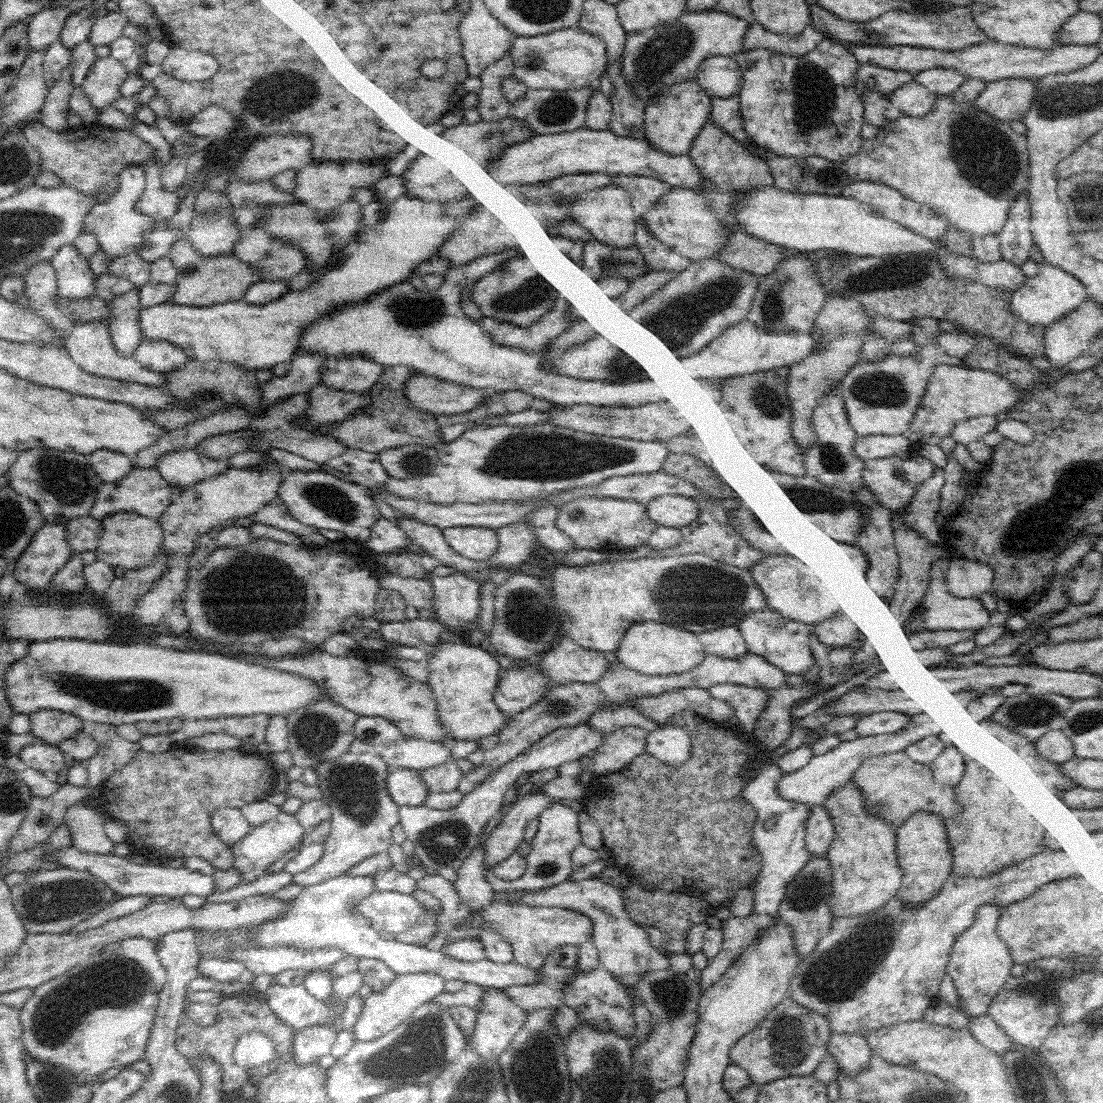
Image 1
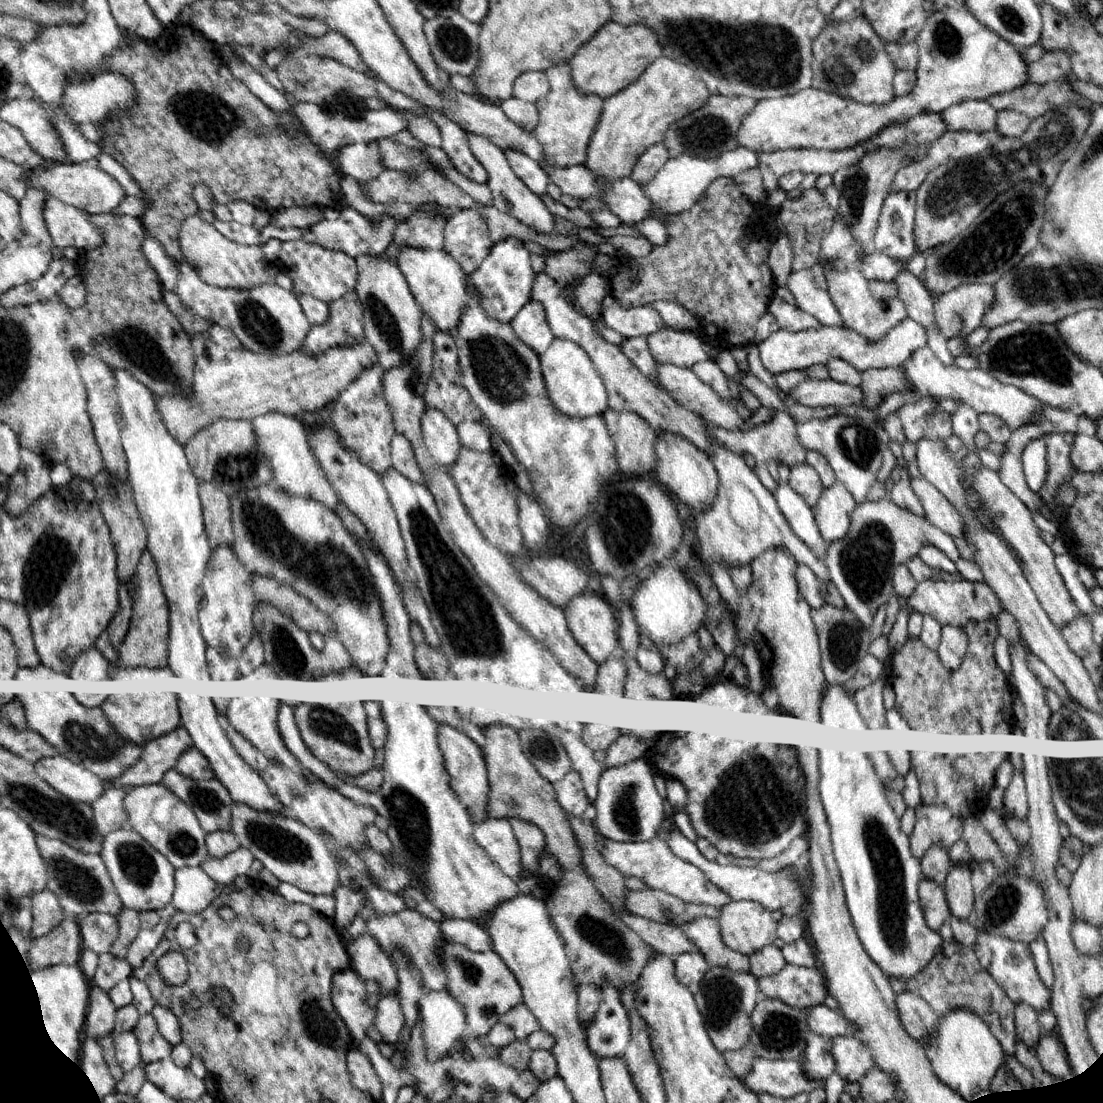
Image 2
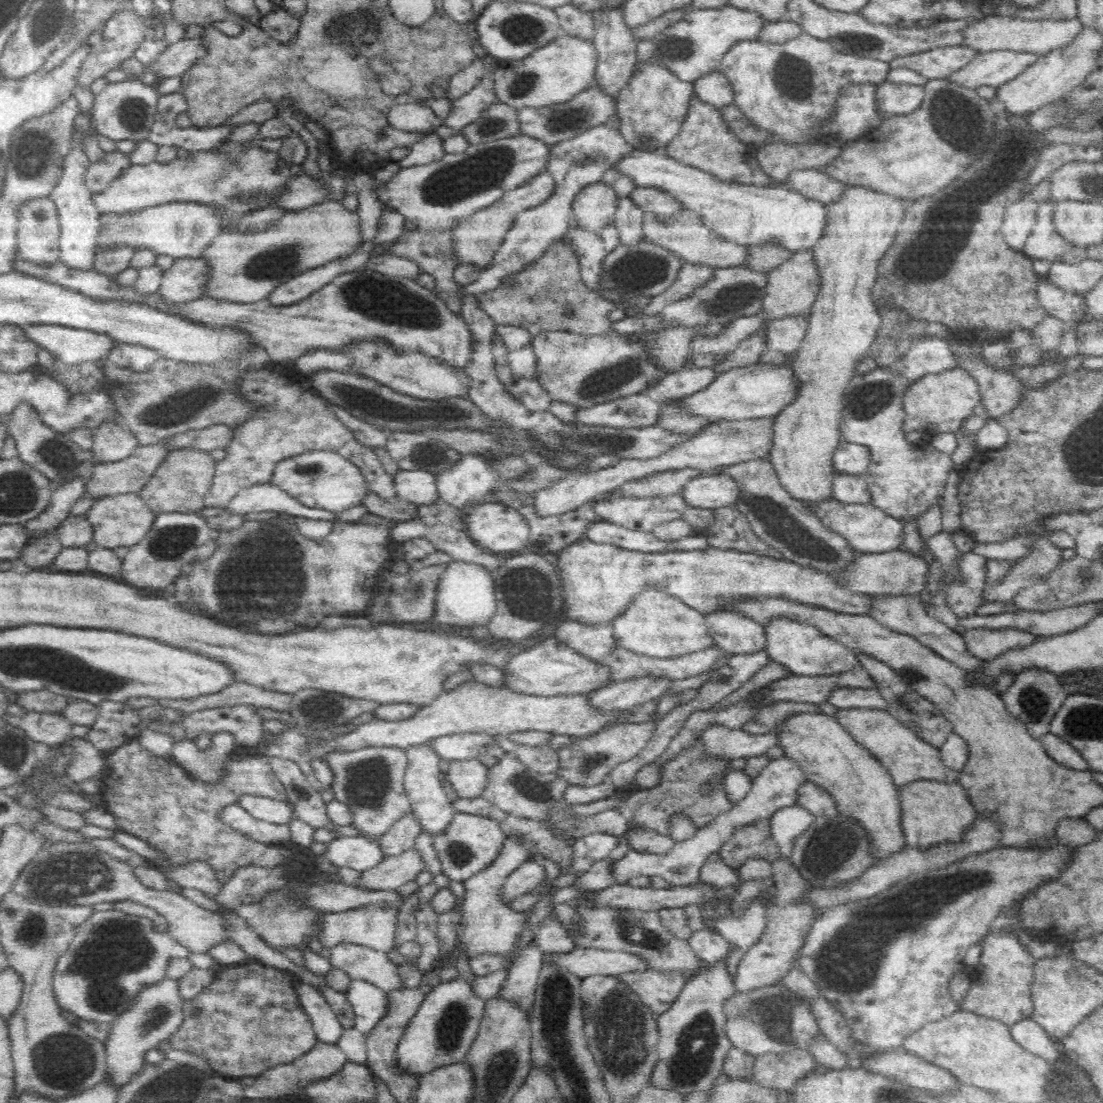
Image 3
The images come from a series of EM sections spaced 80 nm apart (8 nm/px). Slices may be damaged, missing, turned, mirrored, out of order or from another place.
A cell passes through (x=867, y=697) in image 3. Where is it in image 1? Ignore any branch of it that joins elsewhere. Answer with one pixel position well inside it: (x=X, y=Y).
(x=878, y=724)

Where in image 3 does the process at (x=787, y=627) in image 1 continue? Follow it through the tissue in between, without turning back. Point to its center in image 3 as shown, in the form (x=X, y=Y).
(x=801, y=647)

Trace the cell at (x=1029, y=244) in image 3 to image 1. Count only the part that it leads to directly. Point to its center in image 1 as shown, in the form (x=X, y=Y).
(x=1070, y=108)

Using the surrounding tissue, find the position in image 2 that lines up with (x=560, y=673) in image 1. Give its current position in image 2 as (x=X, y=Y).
(x=655, y=448)

